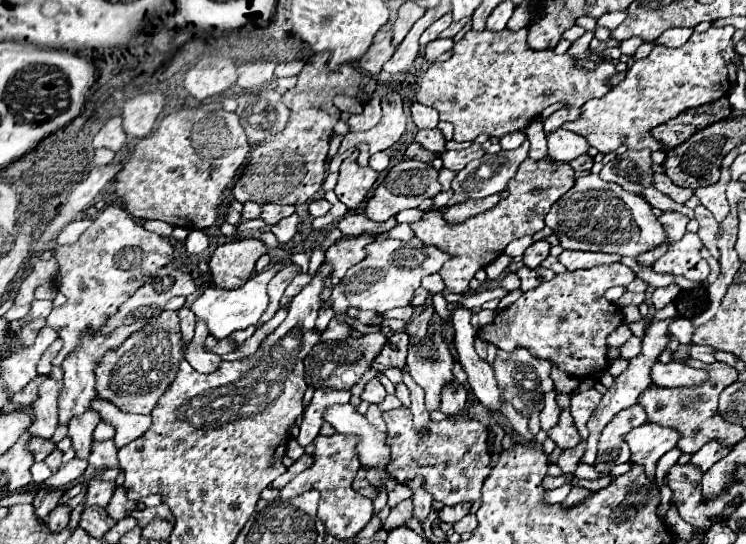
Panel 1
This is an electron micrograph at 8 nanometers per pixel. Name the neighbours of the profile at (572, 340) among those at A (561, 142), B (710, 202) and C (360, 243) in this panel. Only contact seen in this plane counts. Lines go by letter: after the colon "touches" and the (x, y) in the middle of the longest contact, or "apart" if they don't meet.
A: apart
B: apart
C: apart

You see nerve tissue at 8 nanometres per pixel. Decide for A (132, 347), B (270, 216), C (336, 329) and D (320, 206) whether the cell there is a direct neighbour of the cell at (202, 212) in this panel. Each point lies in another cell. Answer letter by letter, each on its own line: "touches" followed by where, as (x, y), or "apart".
A: apart
B: apart
C: apart
D: apart

